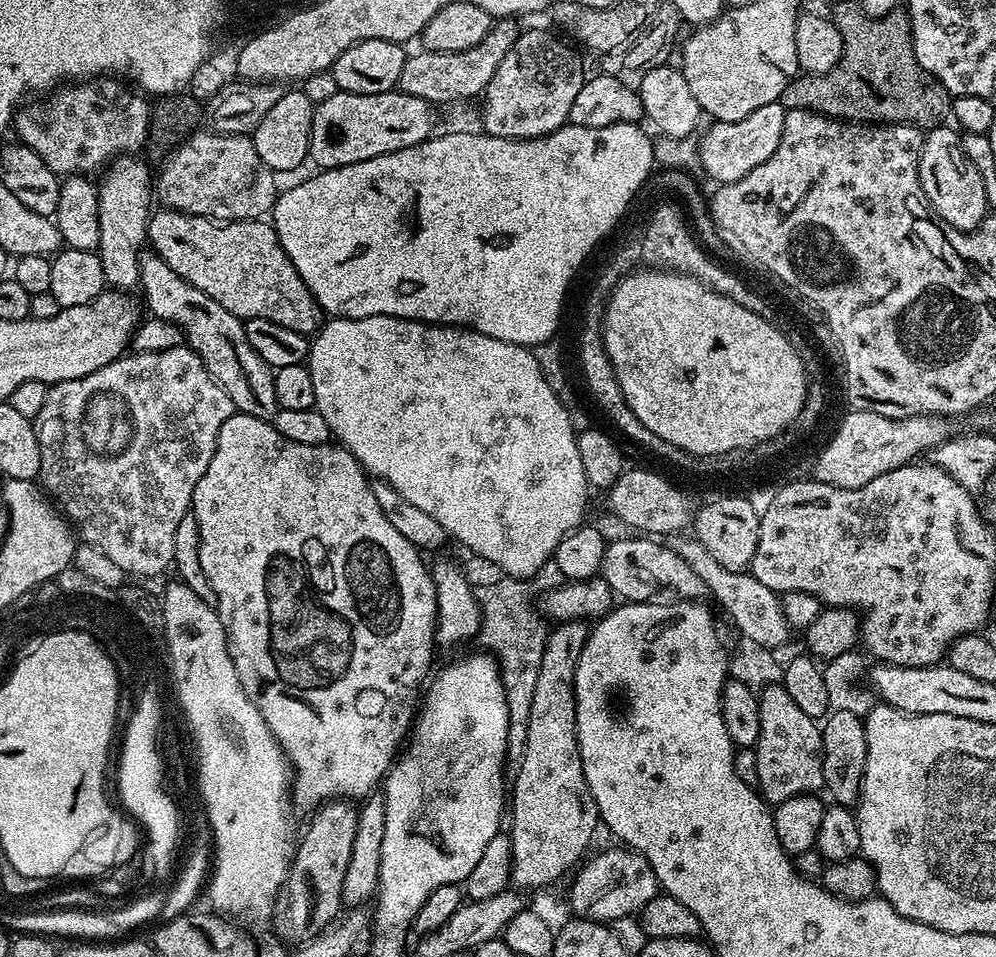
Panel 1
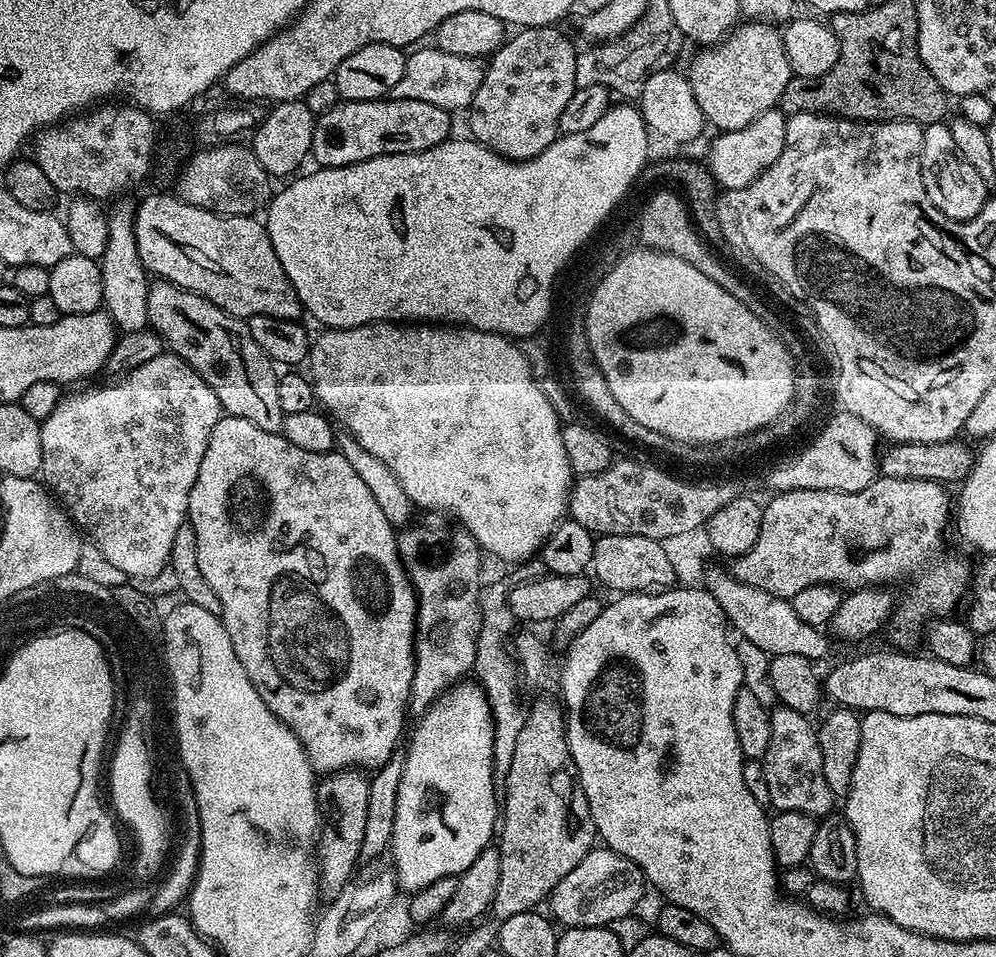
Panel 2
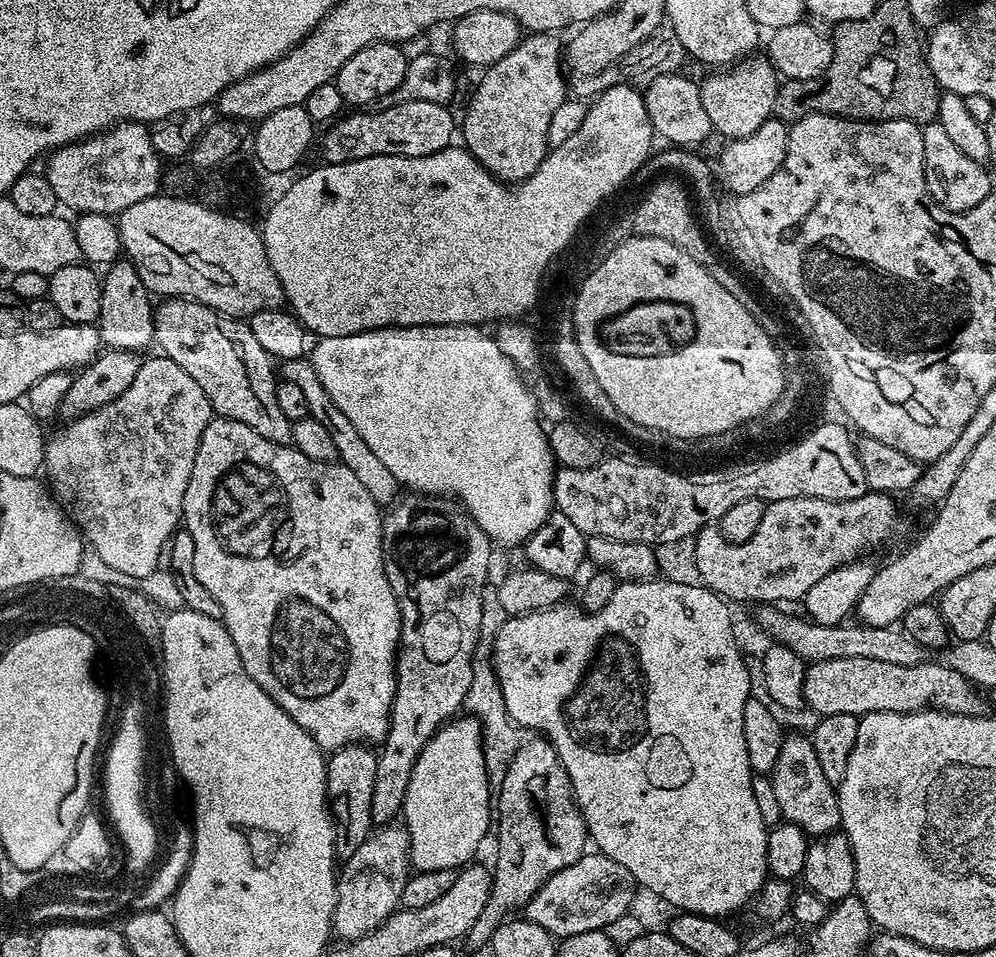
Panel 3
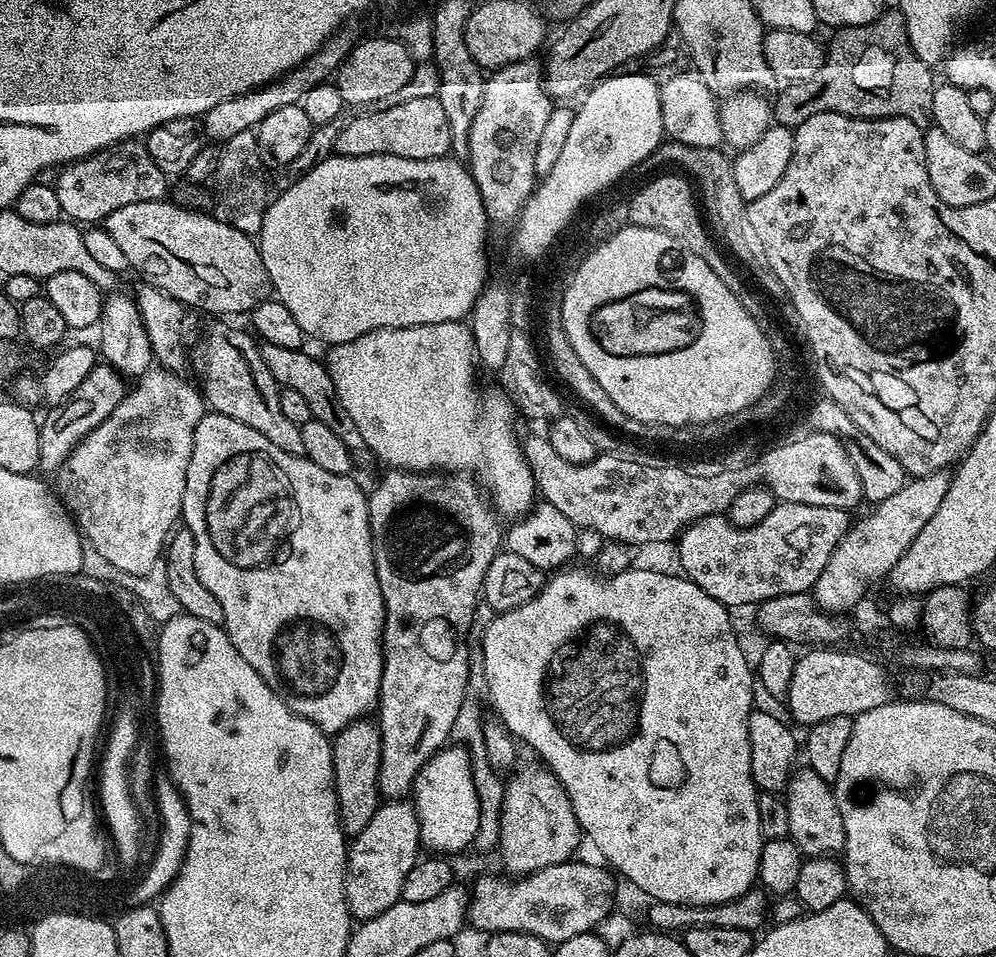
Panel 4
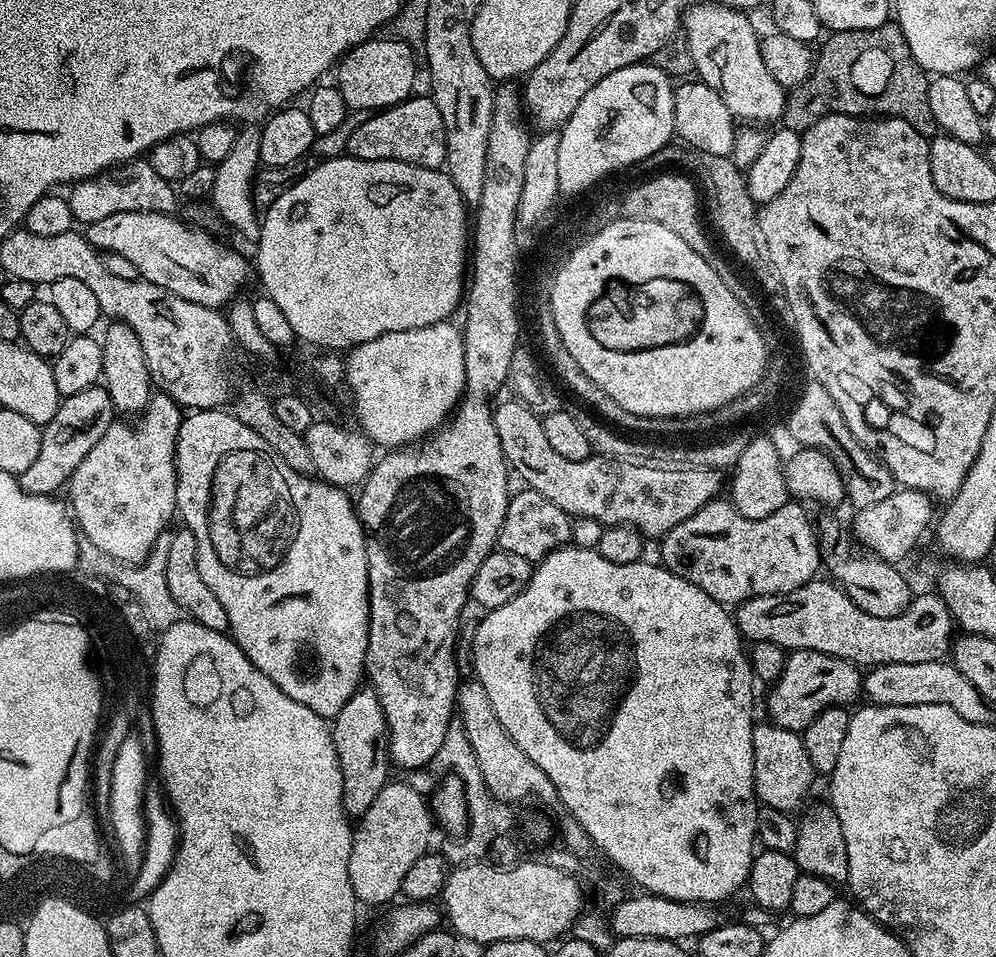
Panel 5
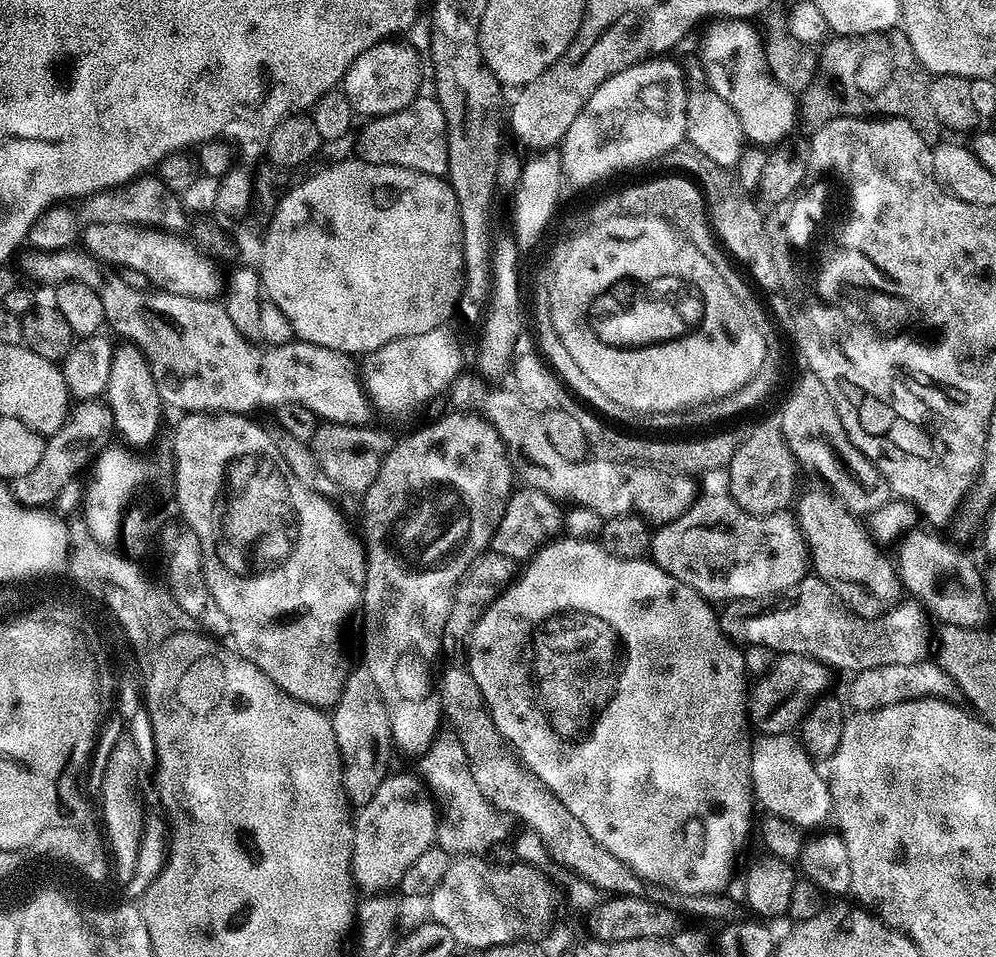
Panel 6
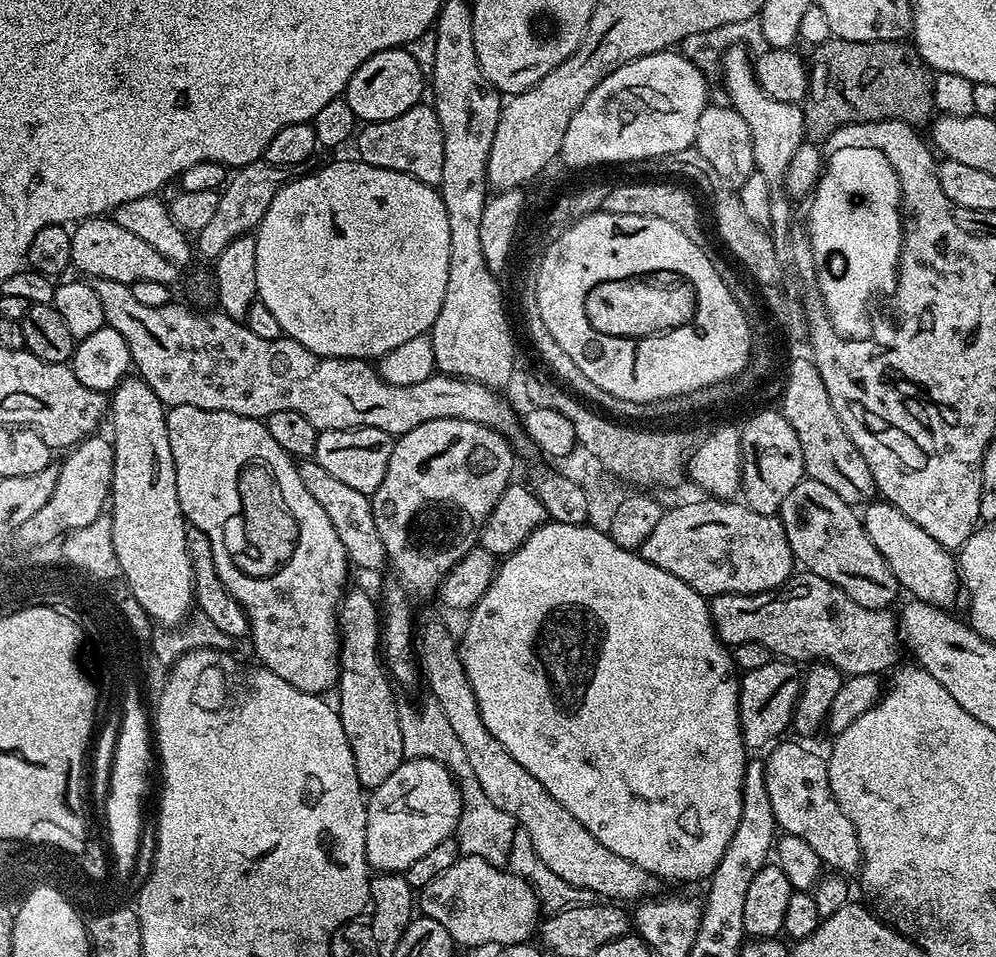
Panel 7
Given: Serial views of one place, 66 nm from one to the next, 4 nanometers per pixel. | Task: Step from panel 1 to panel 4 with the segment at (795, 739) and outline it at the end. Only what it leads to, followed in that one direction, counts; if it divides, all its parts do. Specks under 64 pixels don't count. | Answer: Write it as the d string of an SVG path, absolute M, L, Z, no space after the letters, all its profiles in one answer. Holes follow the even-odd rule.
M799 767L784 791L784 801L789 811L790 830L788 836L807 857L841 853L845 844L845 823L838 810L836 793L831 783L818 777L812 768Z

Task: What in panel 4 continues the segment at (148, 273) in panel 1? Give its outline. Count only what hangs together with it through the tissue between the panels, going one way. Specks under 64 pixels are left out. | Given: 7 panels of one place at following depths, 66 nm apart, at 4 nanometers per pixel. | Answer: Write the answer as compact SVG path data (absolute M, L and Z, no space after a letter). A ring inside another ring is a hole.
M212 322L204 337L203 332L199 337L196 368L200 371L199 383L207 407L226 418L234 418L234 422L242 422L242 426L250 426L250 430L258 430L258 434L270 438L270 442L274 442L278 450L286 450L286 454L304 455L300 425L289 422L286 414L282 414L282 406L278 406L281 385L276 383L274 374L266 370L260 344L247 331L244 333L228 324L231 323Z

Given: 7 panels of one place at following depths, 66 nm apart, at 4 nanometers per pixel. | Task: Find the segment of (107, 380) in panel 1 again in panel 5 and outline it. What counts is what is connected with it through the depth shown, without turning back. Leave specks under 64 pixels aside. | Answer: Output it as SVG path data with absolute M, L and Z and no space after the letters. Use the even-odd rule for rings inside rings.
M163 394L153 395L152 399L148 401L148 407L142 413L140 425L137 426L136 432L128 424L120 424L120 422L113 422L106 430L106 434L102 434L96 445L85 456L85 460L78 463L71 477L66 483L66 491L71 506L74 508L74 513L78 516L79 531L86 540L94 542L94 546L98 546L98 550L102 550L106 554L110 554L110 558L119 560L122 564L130 564L133 566L143 565L144 561L152 554L152 549L157 547L160 535L165 535L164 527L171 522L172 516L177 515L178 509L176 506L176 458L178 455L178 441L180 439L180 425L182 423L182 408L176 401L169 396Z

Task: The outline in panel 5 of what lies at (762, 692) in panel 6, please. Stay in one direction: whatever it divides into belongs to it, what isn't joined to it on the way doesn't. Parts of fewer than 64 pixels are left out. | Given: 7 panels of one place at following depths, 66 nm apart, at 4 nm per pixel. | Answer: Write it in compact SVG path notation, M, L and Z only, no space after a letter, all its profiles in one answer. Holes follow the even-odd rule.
M788 652L782 674L771 685L772 693L768 696L768 716L771 723L780 728L785 728L791 732L803 733L814 718L827 708L851 705L851 700L861 699L862 696L862 672L859 667L845 660L840 660L836 656L827 656L817 652Z

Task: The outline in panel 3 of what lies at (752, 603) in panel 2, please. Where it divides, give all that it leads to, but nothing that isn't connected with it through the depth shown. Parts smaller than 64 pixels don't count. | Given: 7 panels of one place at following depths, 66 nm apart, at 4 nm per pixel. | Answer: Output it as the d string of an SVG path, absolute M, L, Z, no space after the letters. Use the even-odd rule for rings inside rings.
M765 605L759 609L758 620L761 626L780 644L791 648L807 663L830 661L833 658L871 658L895 665L918 665L929 663L931 651L910 638L908 632L892 625L890 627L870 627L868 625L843 624L834 627L813 624L805 617L794 618L776 609L779 607Z

